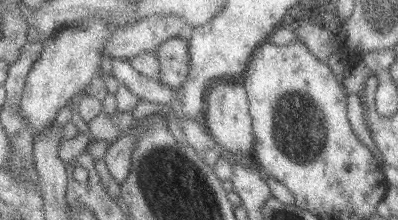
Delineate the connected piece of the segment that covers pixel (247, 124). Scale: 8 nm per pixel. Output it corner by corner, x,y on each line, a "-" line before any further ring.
230,81
226,84
212,84
210,92
204,98
206,114
202,114
202,125
220,147
234,156
250,155
253,149
253,135
251,119
248,115
247,98
241,85
234,85

